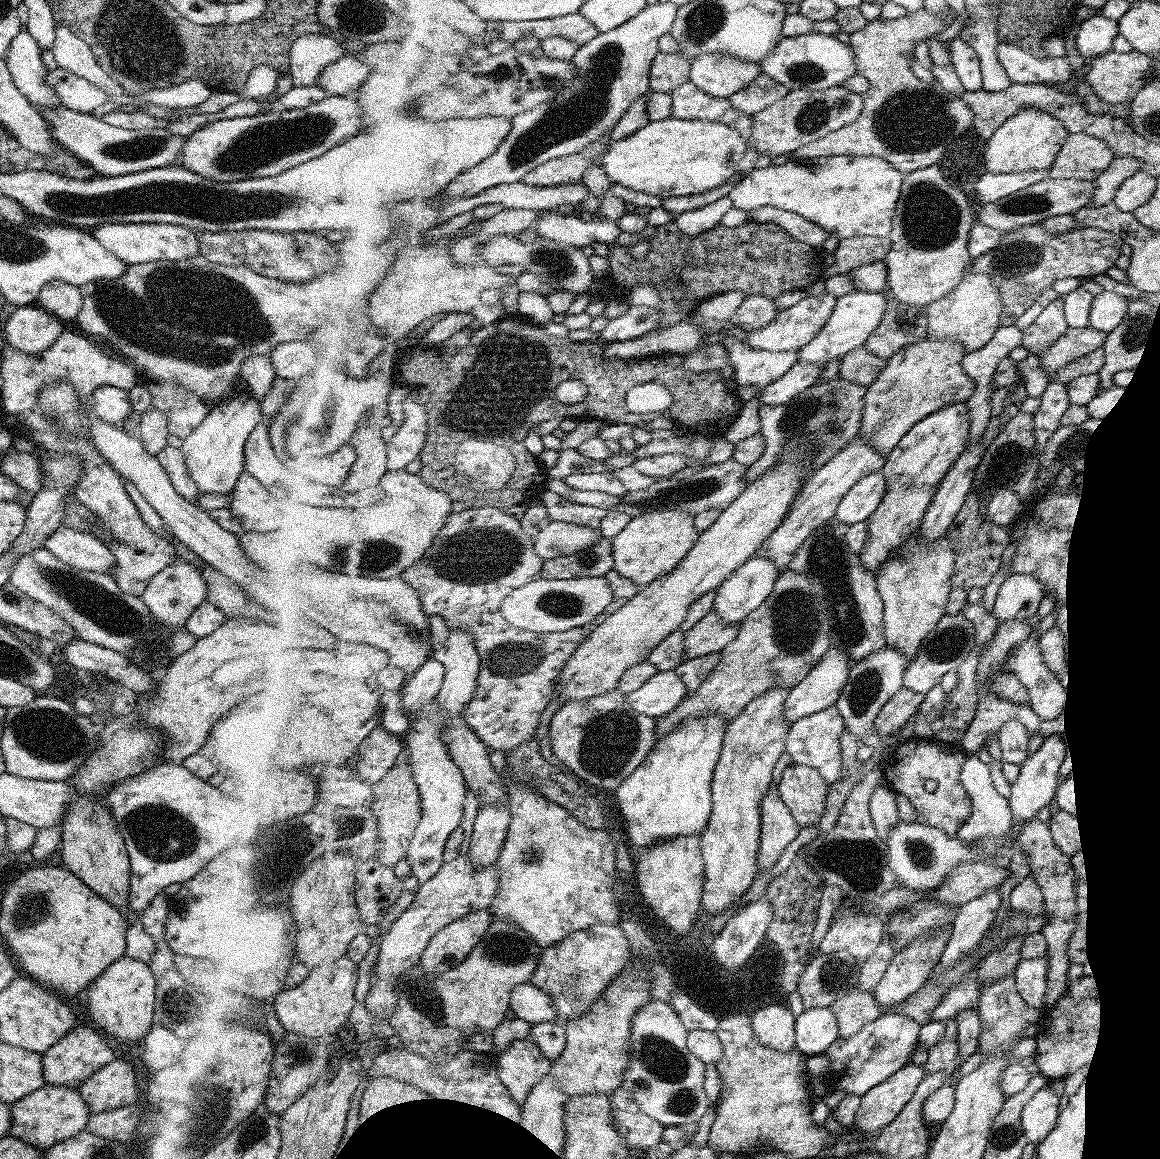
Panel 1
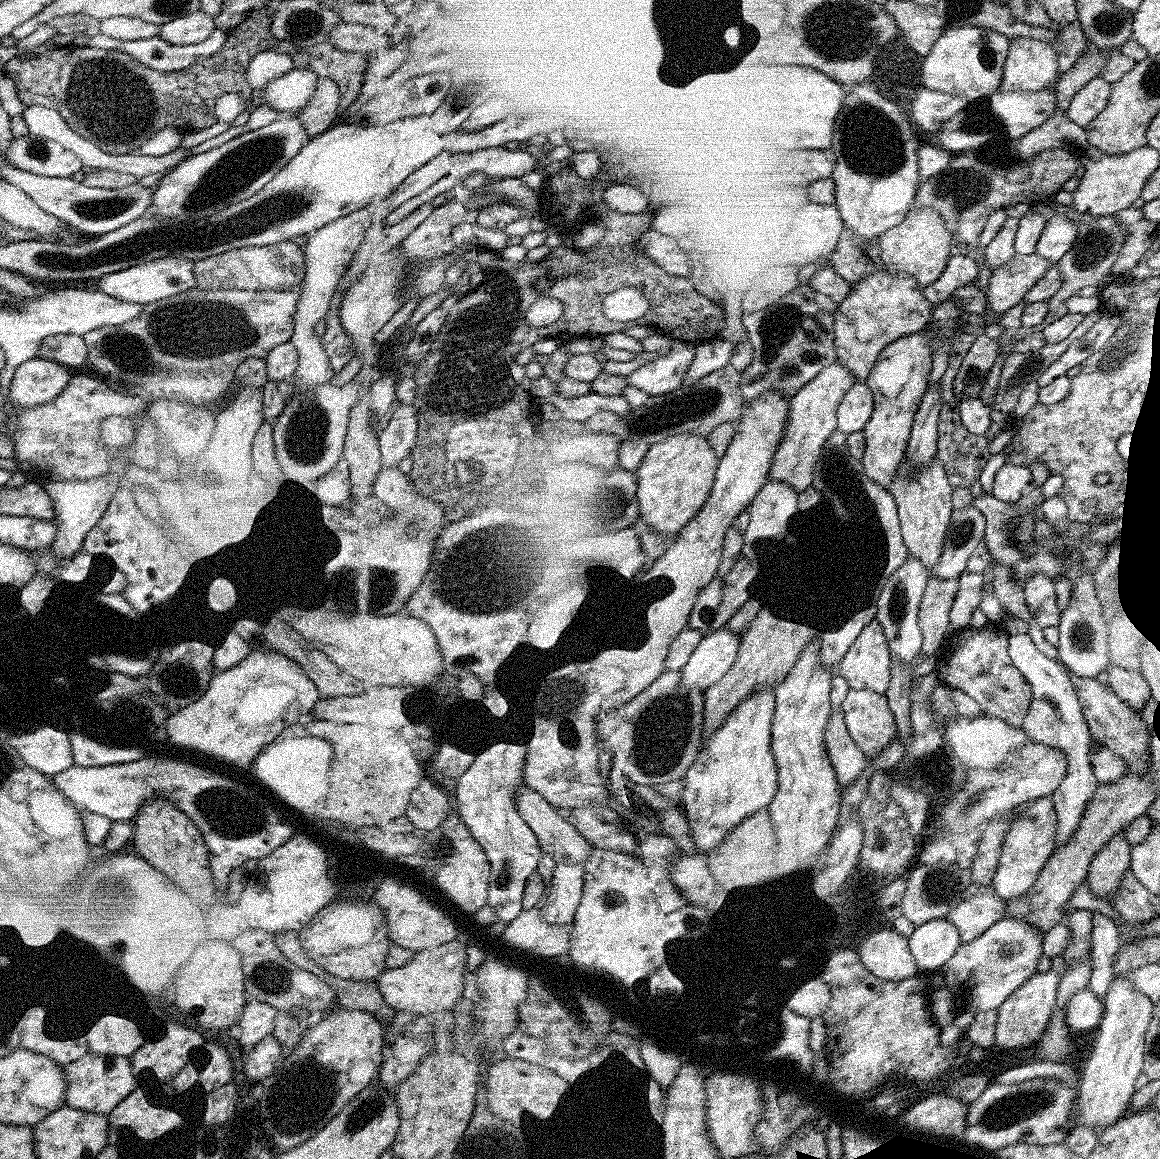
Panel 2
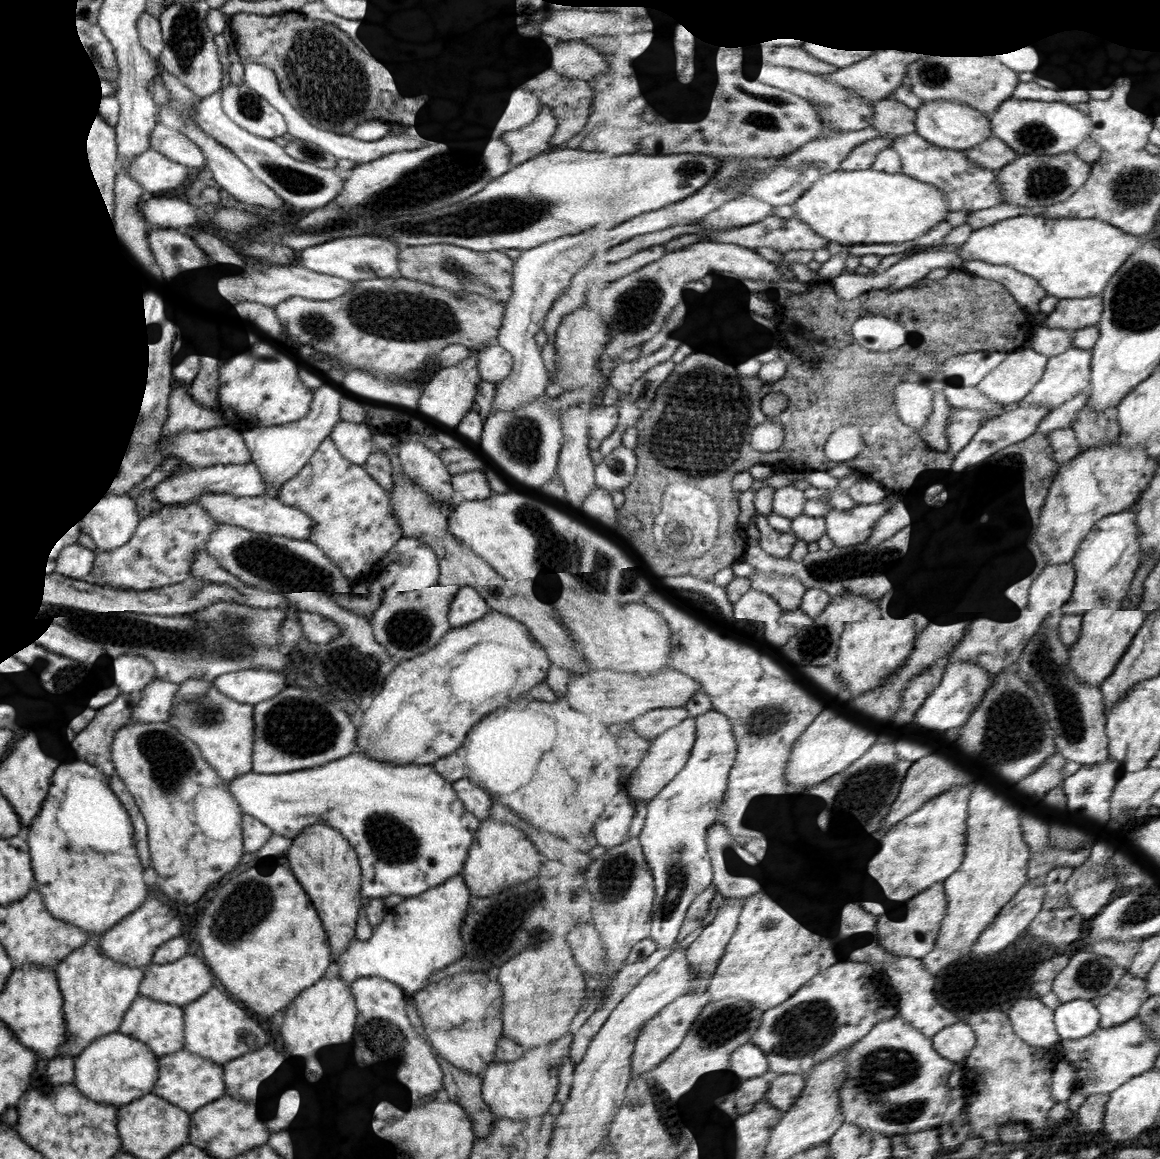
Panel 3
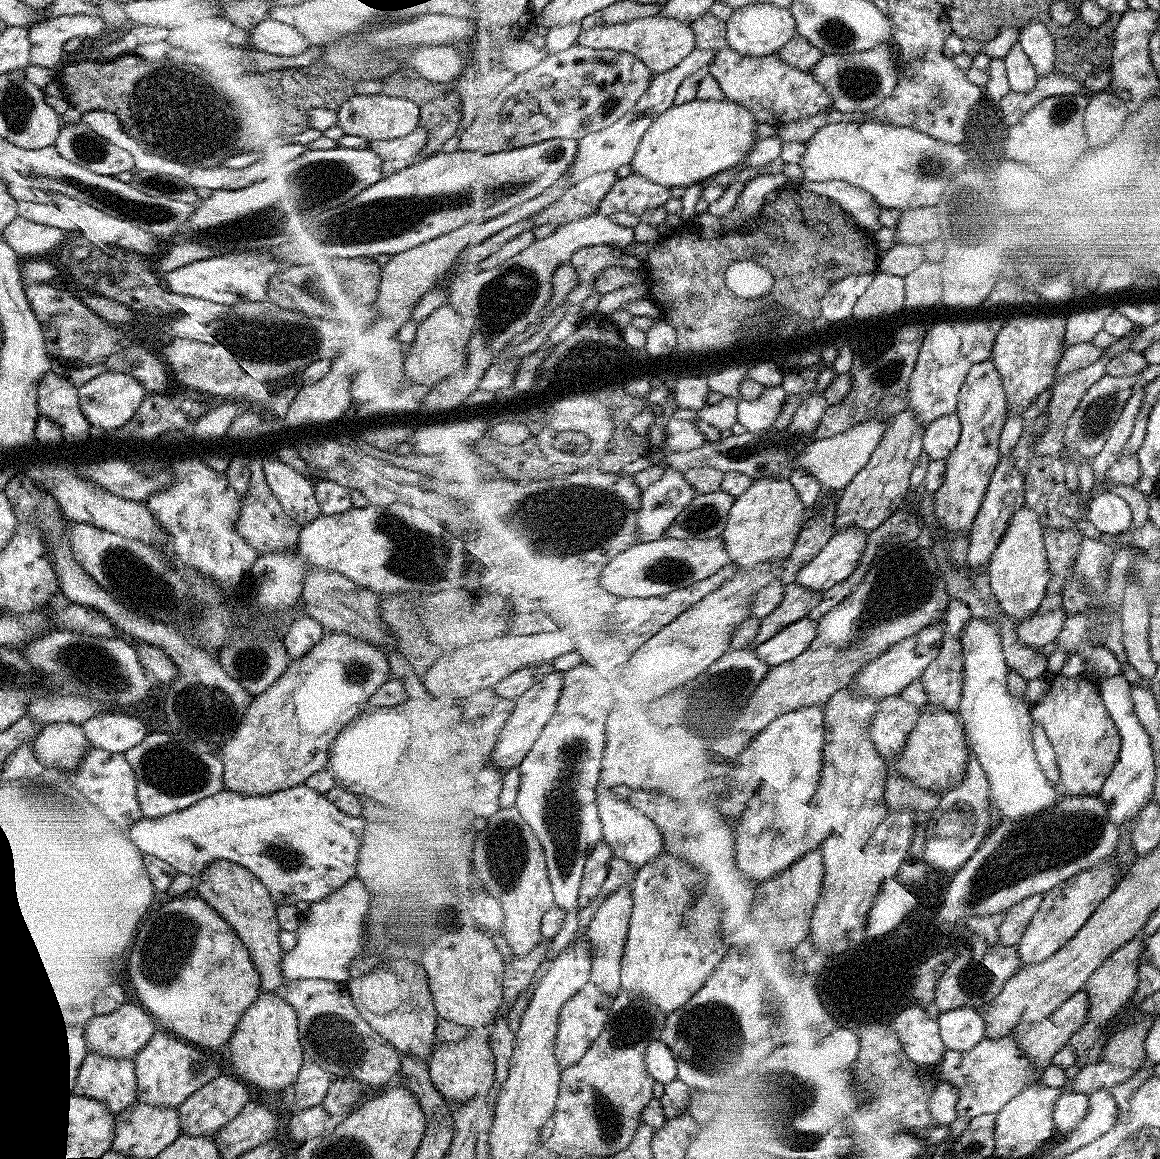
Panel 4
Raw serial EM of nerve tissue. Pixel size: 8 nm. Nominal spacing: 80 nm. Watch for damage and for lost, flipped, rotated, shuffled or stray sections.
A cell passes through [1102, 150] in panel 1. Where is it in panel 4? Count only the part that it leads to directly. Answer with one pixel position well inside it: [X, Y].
[1107, 114]

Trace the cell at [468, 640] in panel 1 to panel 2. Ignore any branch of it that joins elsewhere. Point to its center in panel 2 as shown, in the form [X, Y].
[487, 793]

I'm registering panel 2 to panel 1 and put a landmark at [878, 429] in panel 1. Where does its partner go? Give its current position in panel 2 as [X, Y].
[855, 344]

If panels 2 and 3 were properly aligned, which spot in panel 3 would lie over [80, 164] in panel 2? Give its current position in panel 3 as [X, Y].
[288, 131]

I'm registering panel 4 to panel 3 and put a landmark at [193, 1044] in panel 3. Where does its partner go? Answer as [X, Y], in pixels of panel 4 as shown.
[149, 1087]

